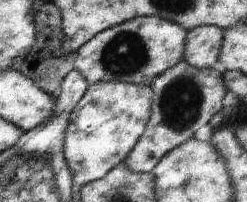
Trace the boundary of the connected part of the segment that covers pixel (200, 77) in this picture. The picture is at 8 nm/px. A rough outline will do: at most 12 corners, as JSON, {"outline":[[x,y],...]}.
{"outline":[[183,59],[155,77],[122,162],[149,173],[224,111],[222,73]]}

